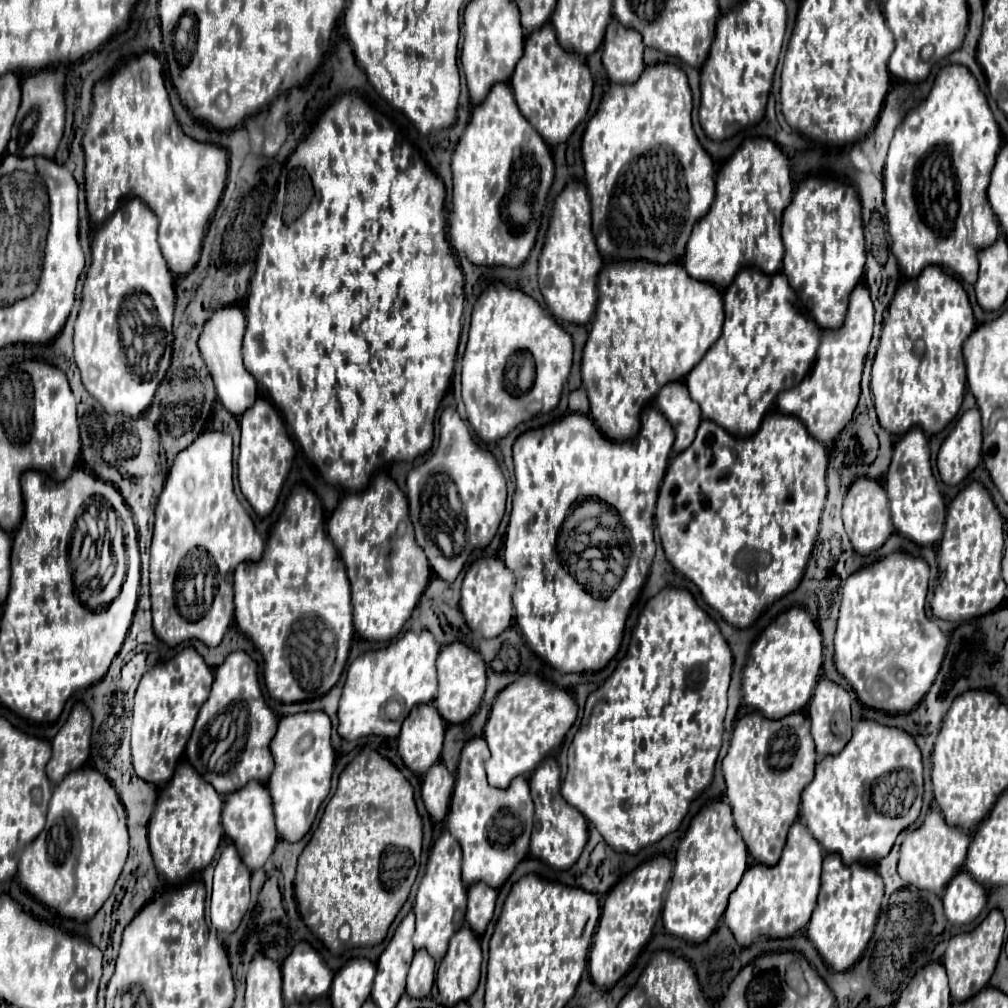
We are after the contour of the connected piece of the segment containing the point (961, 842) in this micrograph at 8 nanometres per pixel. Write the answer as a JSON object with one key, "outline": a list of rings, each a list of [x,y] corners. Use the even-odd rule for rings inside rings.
{"outline":[[[933,809],[925,817],[923,825],[905,837],[899,857],[899,877],[909,885],[919,887],[921,891],[931,891],[935,895],[941,895],[943,887],[947,887],[947,883],[963,869],[967,847],[969,847],[969,835],[959,827],[949,827],[941,817],[939,809]]]}

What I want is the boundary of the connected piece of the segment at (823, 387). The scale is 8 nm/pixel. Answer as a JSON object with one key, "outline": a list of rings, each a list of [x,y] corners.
{"outline":[[[857,285],[851,293],[849,313],[845,325],[837,331],[821,331],[821,347],[817,351],[817,361],[811,373],[801,381],[797,389],[787,389],[777,397],[777,409],[785,415],[795,415],[803,419],[803,425],[821,443],[833,443],[843,427],[851,421],[853,411],[859,401],[859,383],[863,373],[865,355],[873,335],[873,303],[867,287]]]}

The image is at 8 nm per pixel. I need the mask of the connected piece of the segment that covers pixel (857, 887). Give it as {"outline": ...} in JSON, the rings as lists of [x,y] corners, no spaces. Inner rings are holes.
{"outline":[[[835,853],[825,857],[821,893],[813,917],[807,925],[807,937],[833,971],[847,971],[847,967],[853,967],[859,961],[875,931],[881,899],[883,879],[877,875],[875,869],[863,867],[859,863],[847,867]]]}

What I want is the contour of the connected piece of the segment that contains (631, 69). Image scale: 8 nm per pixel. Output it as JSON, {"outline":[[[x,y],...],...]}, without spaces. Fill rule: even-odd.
{"outline":[[[617,19],[607,27],[603,41],[603,67],[611,83],[635,83],[645,69],[643,39],[635,29],[623,29]]]}

